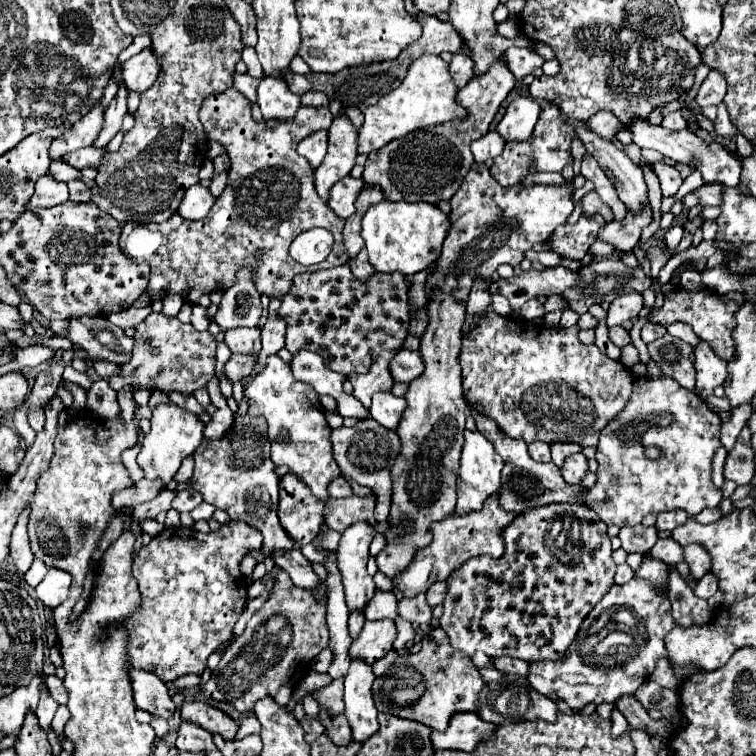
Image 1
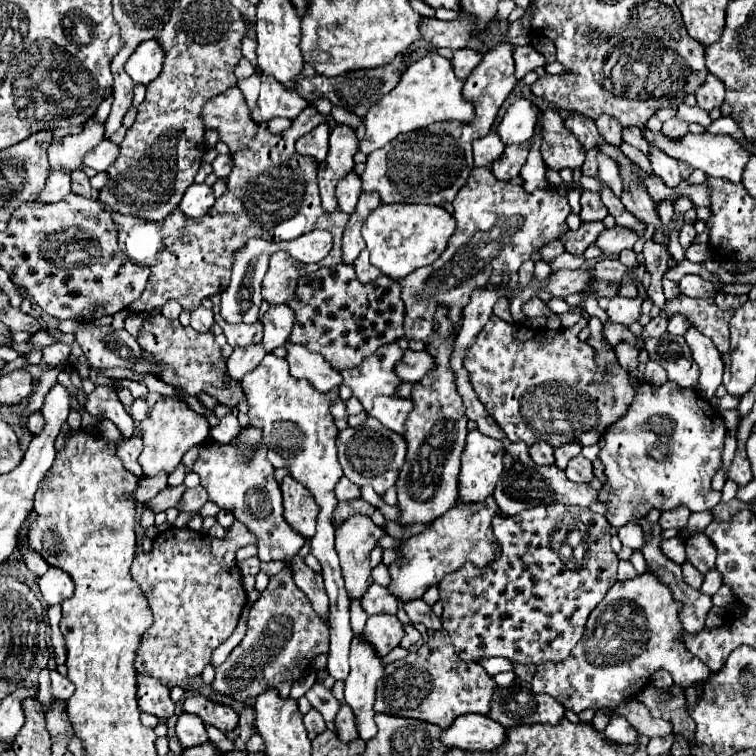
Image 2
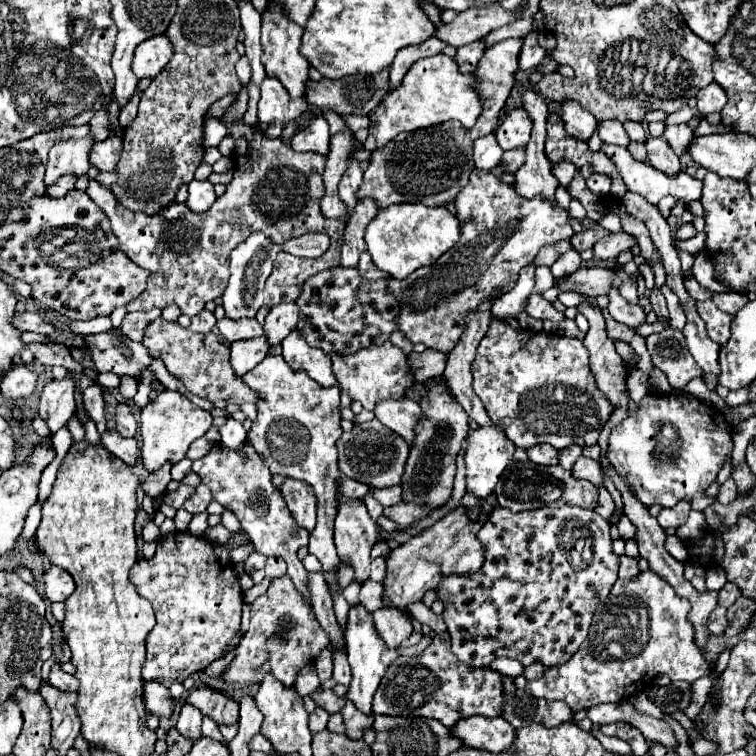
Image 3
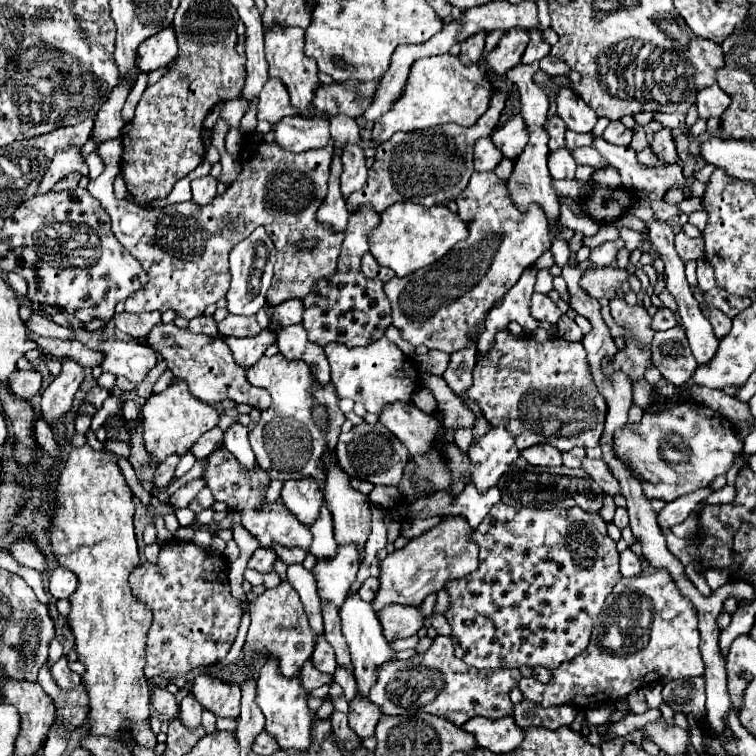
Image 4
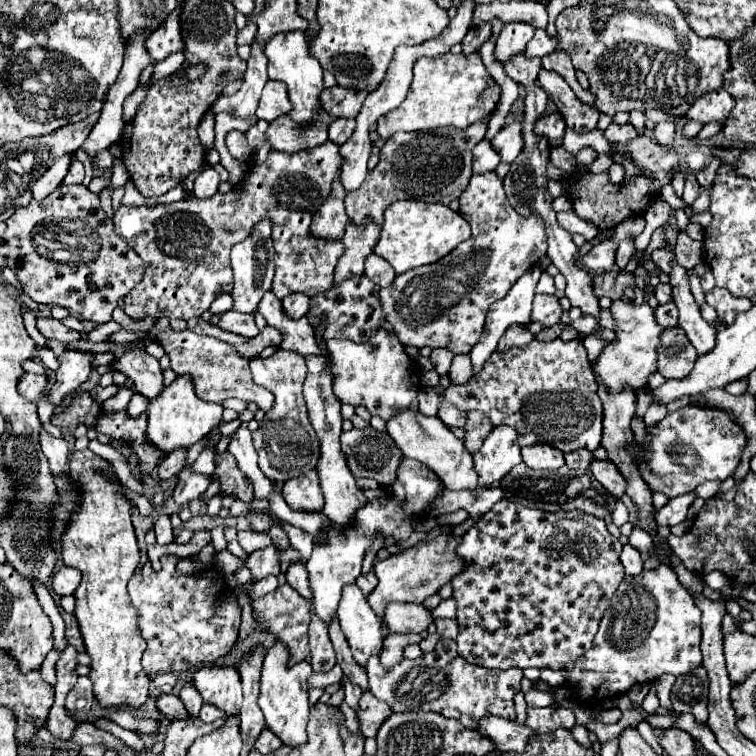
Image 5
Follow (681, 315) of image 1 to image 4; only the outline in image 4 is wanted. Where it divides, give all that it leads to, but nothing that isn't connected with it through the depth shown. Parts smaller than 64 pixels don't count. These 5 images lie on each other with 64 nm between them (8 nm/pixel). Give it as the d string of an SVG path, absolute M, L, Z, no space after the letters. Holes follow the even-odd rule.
M706 306L706 312L704 312L704 314L706 314L706 318L710 320L716 338L722 338L726 332L730 332L732 320L730 320L726 314L722 314L720 310L716 310L716 308L712 308L712 306Z

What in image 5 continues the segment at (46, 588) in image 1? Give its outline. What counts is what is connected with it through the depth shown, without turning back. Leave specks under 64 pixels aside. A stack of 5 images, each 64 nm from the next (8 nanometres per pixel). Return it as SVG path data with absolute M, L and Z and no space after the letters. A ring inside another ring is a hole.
M68 566L58 568L58 570L54 572L54 580L52 580L56 594L60 594L60 596L74 594L74 590L76 590L78 584L80 584L80 576L82 576L82 574L80 574L78 570L74 570L74 568L68 568Z

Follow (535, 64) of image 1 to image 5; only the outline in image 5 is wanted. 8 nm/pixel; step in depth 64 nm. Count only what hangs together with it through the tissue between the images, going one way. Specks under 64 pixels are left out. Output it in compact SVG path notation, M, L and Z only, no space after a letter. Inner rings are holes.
M536 30L534 38L526 46L526 56L542 58L542 56L550 54L556 48L556 44L558 44L558 36L550 36L546 30Z

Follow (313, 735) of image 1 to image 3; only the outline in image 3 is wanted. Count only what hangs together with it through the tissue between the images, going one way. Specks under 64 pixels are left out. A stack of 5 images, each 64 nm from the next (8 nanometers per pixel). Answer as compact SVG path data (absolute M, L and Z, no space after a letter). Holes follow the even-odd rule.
M316 708L316 710L310 714L310 730L312 730L312 734L316 734L316 732L320 732L320 730L326 728L328 716L330 716L330 714L328 714L324 708Z

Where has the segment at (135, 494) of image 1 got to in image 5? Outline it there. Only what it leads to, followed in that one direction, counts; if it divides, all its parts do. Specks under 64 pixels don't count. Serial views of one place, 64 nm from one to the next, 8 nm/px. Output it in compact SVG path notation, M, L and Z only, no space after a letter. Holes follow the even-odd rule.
M174 450L170 452L162 464L158 466L158 476L160 480L168 480L168 478L174 478L186 464L186 456L188 456L188 450Z

